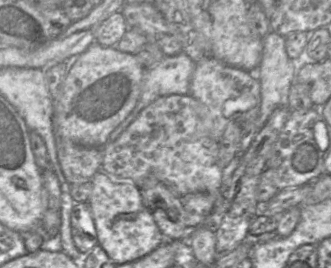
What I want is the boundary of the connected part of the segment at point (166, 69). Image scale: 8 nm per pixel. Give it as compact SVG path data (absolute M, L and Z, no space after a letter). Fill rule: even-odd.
M182 52L175 56L165 56L157 65L146 69L137 105L111 132L108 142L114 142L137 118L141 110L157 98L173 94L189 95L195 65L196 63Z

